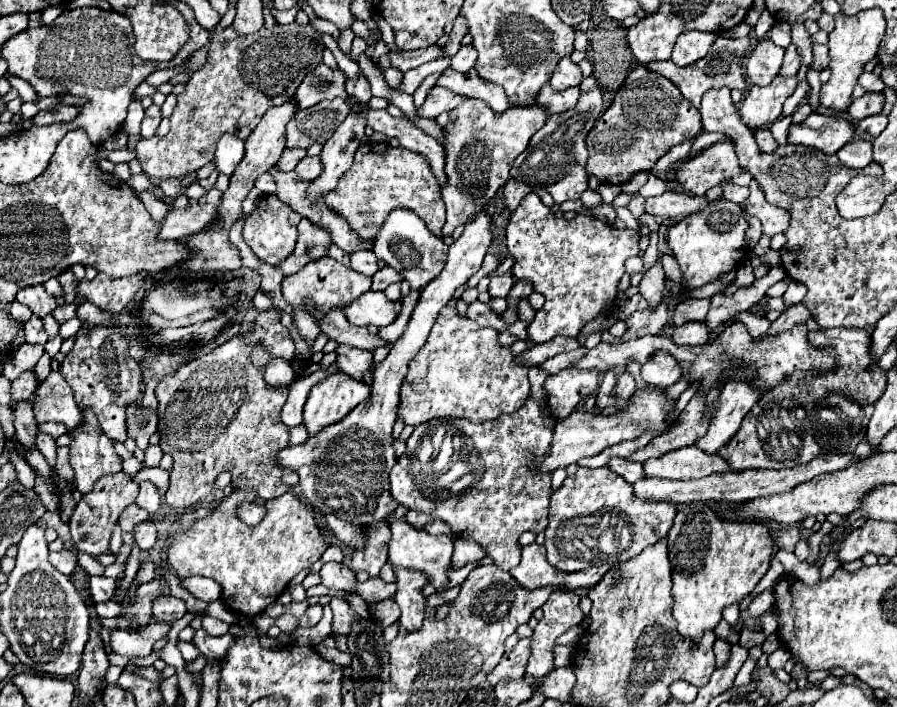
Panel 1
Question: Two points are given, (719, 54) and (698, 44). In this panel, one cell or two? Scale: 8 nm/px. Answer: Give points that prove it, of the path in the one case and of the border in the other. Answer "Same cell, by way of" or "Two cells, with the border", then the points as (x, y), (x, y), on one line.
Two cells, with the border (670, 60), (678, 67), (693, 65), (708, 54), (709, 48), (711, 48), (718, 36)

